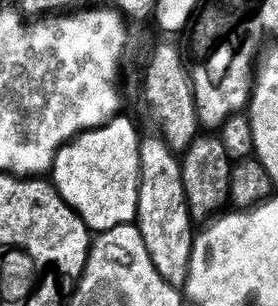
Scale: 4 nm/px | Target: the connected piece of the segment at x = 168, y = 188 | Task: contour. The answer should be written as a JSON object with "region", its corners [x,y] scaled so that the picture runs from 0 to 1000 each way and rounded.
{"region":[[[572,444],[511,454],[500,500],[511,523],[511,592],[500,601],[489,735],[583,918],[601,935],[608,928],[651,948],[673,931],[701,775],[658,608],[651,529],[640,507]]]}

